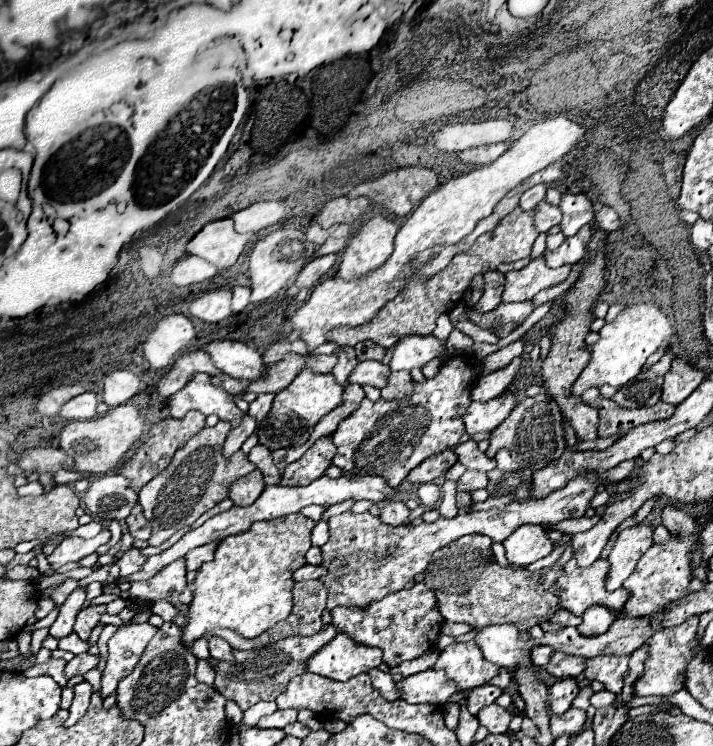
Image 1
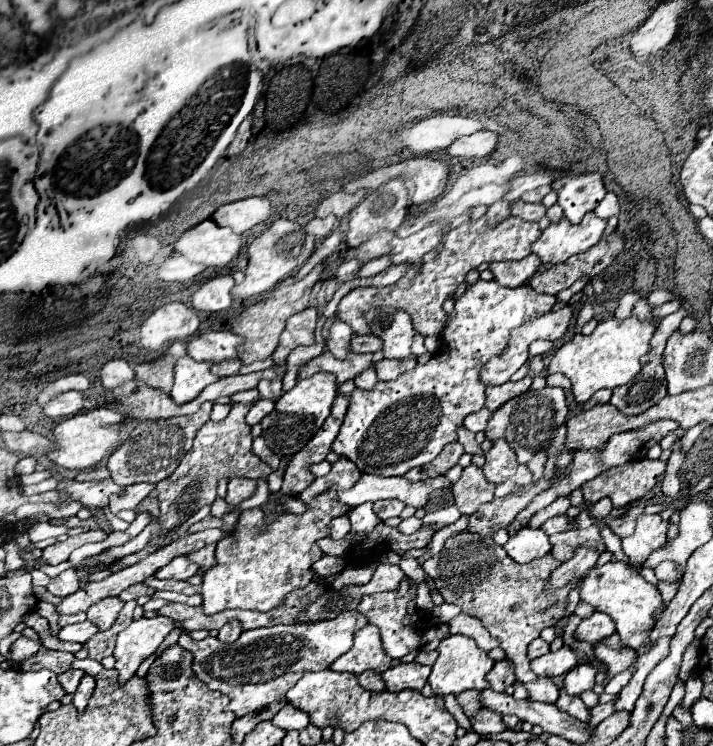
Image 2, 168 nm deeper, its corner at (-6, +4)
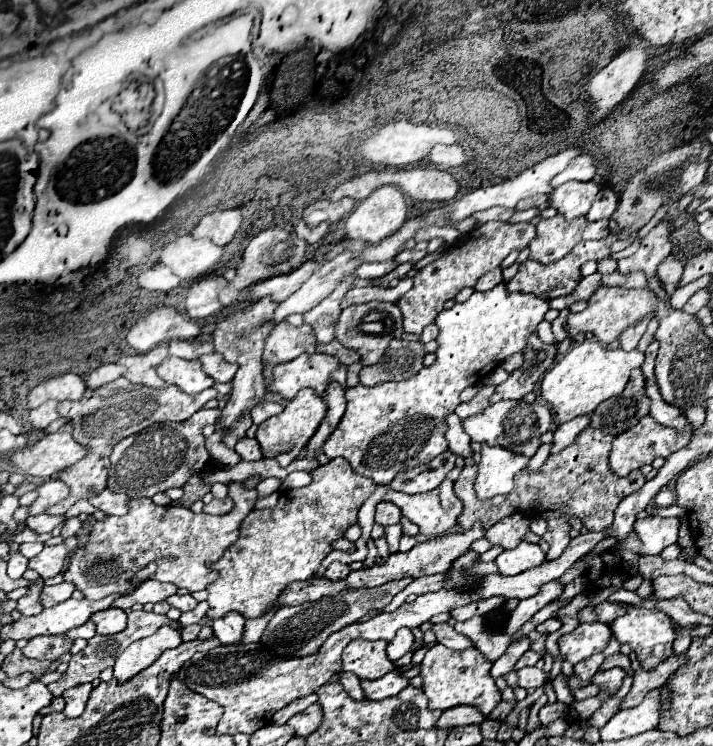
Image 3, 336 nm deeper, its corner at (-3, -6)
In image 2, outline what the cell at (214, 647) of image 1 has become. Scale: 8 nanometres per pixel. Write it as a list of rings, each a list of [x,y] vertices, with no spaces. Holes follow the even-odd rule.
[[[228,622],[228,624],[222,626],[222,630],[220,630],[220,634],[218,634],[218,640],[224,642],[224,644],[232,644],[232,642],[238,640],[240,634],[242,634],[240,624],[238,624],[238,622]]]

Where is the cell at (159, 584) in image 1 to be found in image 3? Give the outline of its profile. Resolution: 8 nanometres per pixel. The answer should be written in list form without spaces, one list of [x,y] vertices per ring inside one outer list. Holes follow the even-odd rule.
[[[173,594],[173,596],[169,596],[167,598],[167,602],[173,606],[173,608],[177,608],[177,610],[181,610],[181,612],[187,612],[187,610],[193,610],[195,606],[197,606],[197,600],[191,596],[191,594],[185,594],[185,596],[179,596],[179,594]]]

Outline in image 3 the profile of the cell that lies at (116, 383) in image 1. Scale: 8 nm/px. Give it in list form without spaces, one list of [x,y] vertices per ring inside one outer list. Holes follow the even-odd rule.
[[[101,364],[89,376],[85,376],[85,384],[87,388],[99,388],[103,384],[109,384],[111,380],[117,380],[121,374],[123,368],[119,364]]]

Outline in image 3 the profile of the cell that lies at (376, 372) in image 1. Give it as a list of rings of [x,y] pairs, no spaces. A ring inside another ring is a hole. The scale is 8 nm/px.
[[[301,354],[291,362],[273,366],[267,392],[279,394],[287,402],[303,388],[311,388],[317,396],[323,396],[327,380],[331,380],[335,368],[339,368],[339,362],[329,354]]]

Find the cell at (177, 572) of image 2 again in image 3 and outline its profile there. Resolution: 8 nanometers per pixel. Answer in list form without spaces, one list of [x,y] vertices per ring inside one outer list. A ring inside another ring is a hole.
[[[145,582],[141,584],[133,594],[125,594],[125,596],[119,596],[113,606],[117,608],[123,608],[123,610],[129,610],[133,604],[157,604],[161,600],[165,600],[167,596],[175,594],[175,586],[167,584],[167,582]]]

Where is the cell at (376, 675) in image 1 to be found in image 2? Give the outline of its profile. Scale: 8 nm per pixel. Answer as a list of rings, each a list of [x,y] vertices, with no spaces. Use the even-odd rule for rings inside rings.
[[[366,670],[358,676],[358,682],[362,684],[362,688],[366,690],[374,690],[374,692],[384,692],[386,690],[386,682],[382,680],[382,676],[374,670]]]

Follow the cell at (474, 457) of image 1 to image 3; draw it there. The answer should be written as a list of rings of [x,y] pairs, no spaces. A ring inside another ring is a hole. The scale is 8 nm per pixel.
[[[449,414],[447,416],[447,442],[449,442],[449,450],[459,454],[459,456],[467,456],[471,454],[471,438],[463,432],[463,426],[461,426],[461,418],[457,414]]]

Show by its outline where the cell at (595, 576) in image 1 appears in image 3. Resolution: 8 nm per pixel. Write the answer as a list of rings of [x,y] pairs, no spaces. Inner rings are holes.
[[[629,606],[627,614],[619,616],[613,624],[611,624],[613,634],[617,636],[617,640],[623,644],[627,642],[631,646],[631,650],[637,654],[637,660],[641,662],[643,670],[653,670],[657,664],[661,664],[663,660],[667,660],[673,654],[673,640],[675,640],[675,626],[673,620],[657,610],[657,608],[635,608]]]

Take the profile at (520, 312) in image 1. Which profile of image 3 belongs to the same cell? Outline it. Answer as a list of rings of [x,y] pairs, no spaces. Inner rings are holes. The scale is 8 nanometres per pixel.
[[[499,284],[499,286],[495,286],[495,288],[487,290],[487,292],[473,292],[471,298],[465,300],[463,304],[455,304],[451,310],[443,310],[443,312],[437,316],[437,320],[435,320],[435,324],[439,326],[439,336],[437,336],[437,344],[439,344],[437,362],[435,362],[433,366],[425,366],[425,368],[423,368],[415,378],[411,378],[411,380],[403,380],[403,382],[383,382],[383,384],[375,384],[375,386],[371,386],[371,388],[369,388],[369,386],[363,386],[363,384],[359,384],[359,386],[355,386],[355,388],[347,388],[347,392],[345,392],[347,410],[345,410],[341,422],[337,424],[337,428],[333,430],[333,434],[331,434],[331,436],[327,438],[327,442],[323,444],[325,456],[327,456],[327,458],[343,456],[345,460],[349,460],[351,468],[353,468],[357,474],[367,476],[367,478],[373,478],[375,484],[389,484],[391,478],[393,478],[397,472],[407,470],[409,464],[411,464],[411,468],[415,468],[415,466],[419,466],[419,464],[431,462],[437,454],[441,454],[441,452],[447,450],[447,440],[445,440],[447,422],[445,422],[445,418],[447,418],[447,414],[455,412],[455,406],[459,404],[459,394],[461,394],[467,386],[477,384],[485,374],[489,374],[495,366],[499,366],[507,356],[511,356],[511,354],[515,354],[515,352],[523,352],[529,334],[533,334],[533,332],[537,330],[537,324],[543,320],[543,316],[545,316],[547,310],[549,310],[549,304],[547,304],[543,298],[537,298],[537,296],[531,296],[531,294],[511,294],[511,292],[507,292],[505,284]]]

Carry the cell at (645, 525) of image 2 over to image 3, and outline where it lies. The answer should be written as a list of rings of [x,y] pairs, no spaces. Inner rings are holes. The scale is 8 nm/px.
[[[647,516],[643,520],[637,520],[635,530],[643,542],[641,554],[657,556],[665,546],[675,544],[679,524],[681,524],[679,518],[659,518],[659,516]]]

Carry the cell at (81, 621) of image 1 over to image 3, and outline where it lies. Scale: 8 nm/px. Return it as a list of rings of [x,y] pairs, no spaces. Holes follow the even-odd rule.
[[[107,608],[103,612],[95,612],[91,620],[97,626],[97,634],[105,634],[105,636],[117,634],[127,626],[127,614],[125,610],[119,610],[119,608]]]

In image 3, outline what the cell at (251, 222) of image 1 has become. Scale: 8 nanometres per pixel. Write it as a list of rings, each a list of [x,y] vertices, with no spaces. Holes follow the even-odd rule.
[[[215,210],[211,214],[205,214],[199,224],[191,230],[193,238],[209,238],[217,246],[225,246],[233,240],[239,226],[243,222],[241,212],[235,210]]]

